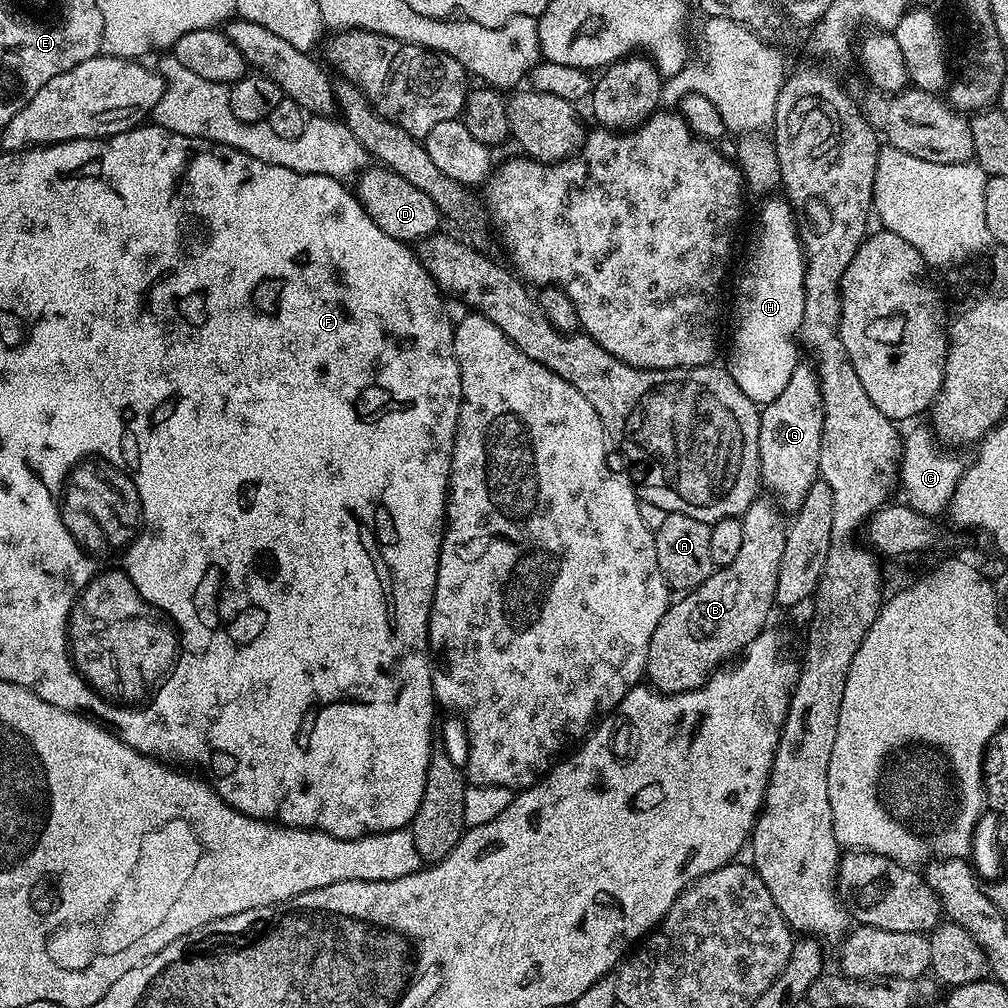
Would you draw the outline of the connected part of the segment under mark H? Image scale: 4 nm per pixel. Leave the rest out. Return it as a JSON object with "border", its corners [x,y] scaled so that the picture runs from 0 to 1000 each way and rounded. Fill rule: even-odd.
{"border":[[[762,196],[755,201],[759,202],[754,206],[754,227],[750,230],[750,243],[747,244],[746,251],[743,252],[742,259],[738,262],[738,271],[735,272],[734,279],[730,282],[730,322],[726,325],[726,342],[722,345],[722,358],[720,358],[722,370],[726,372],[728,379],[732,379],[732,387],[736,387],[736,391],[740,391],[740,395],[744,395],[752,403],[768,399],[768,395],[772,395],[772,391],[776,391],[780,379],[784,379],[784,371],[788,371],[792,360],[790,345],[792,349],[792,334],[796,323],[796,308],[798,307],[800,262],[798,260],[798,244],[794,241],[794,227],[790,224],[790,211],[786,209],[786,204],[781,197],[766,197],[770,196]]]}

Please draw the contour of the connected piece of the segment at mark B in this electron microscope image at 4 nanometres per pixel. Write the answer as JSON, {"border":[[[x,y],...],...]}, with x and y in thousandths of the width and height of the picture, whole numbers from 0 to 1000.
{"border":[[[752,494],[738,507],[736,546],[732,546],[732,554],[728,554],[724,562],[710,563],[706,571],[700,573],[700,577],[696,577],[696,581],[671,593],[675,595],[668,594],[664,598],[661,609],[657,609],[653,621],[649,621],[643,646],[641,675],[652,687],[666,688],[687,687],[689,683],[695,683],[707,667],[729,656],[742,639],[748,637],[748,633],[752,633],[752,629],[763,622],[762,610],[770,599],[772,562],[776,562],[776,546],[780,542],[782,526],[779,509],[765,495],[762,496]]]}

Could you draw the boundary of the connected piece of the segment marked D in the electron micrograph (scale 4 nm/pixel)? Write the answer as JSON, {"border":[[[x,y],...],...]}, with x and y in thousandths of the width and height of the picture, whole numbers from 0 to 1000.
{"border":[[[366,165],[352,176],[351,189],[363,212],[371,216],[375,228],[383,228],[387,236],[416,240],[438,229],[438,215],[427,192],[419,192],[415,185],[407,185],[407,181],[403,181],[403,177],[399,177],[394,171],[380,165]]]}

